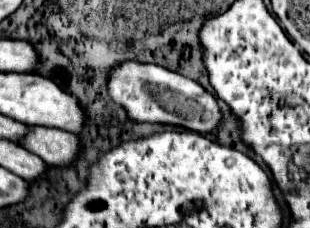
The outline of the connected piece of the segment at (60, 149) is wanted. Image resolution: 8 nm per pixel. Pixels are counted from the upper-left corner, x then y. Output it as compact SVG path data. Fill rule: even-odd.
M28 126L28 132L20 138L18 144L40 156L46 164L64 162L64 166L76 160L80 148L80 142L76 142L76 134L46 126Z

